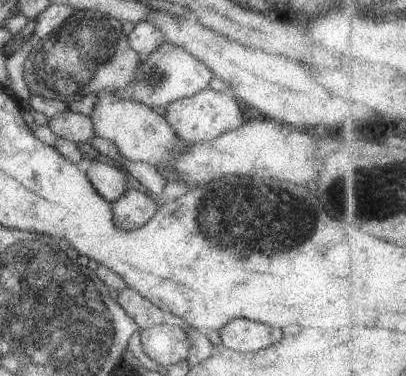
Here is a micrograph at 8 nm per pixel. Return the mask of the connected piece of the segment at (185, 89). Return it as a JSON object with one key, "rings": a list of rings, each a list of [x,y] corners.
{"rings":[[[164,42],[155,49],[135,71],[135,79],[124,90],[114,90],[112,93],[119,98],[133,99],[154,108],[166,107],[177,99],[194,95],[196,92],[208,88],[210,79],[214,77],[213,71],[195,55],[183,47]]]}

